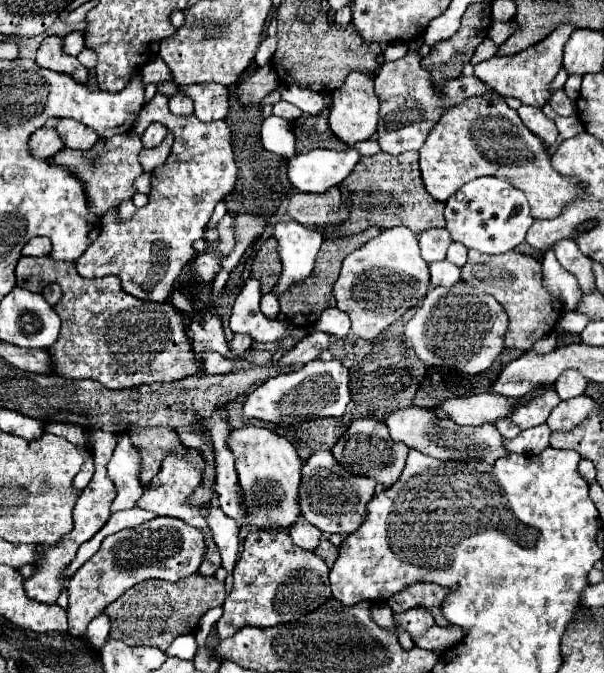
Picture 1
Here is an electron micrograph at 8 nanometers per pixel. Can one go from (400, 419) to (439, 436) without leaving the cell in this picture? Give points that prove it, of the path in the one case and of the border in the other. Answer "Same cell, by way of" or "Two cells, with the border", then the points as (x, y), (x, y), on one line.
Same cell, by way of (418, 427)

